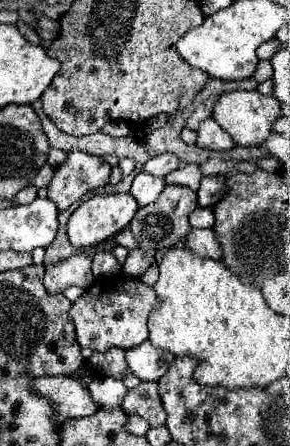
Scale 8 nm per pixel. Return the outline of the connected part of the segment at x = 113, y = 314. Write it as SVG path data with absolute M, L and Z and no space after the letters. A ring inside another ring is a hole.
M114 275L106 279L98 279L86 293L80 297L68 315L74 321L76 327L76 339L80 347L90 347L94 351L108 351L112 347L132 349L134 345L140 345L148 339L148 317L154 307L154 289L146 285L142 279L126 277L126 275Z

